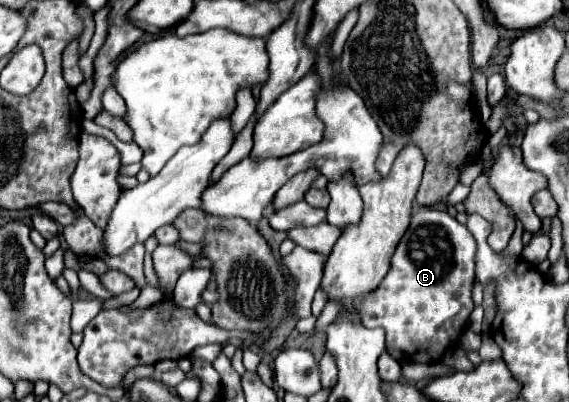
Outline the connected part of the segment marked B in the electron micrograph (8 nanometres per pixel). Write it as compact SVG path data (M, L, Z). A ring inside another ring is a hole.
M421 209L411 217L411 225L397 245L391 259L391 269L381 285L359 305L361 323L365 327L383 327L387 335L387 347L401 349L415 363L437 361L451 341L457 341L467 327L467 319L473 311L471 289L475 281L475 237L465 225L461 225L447 211Z

